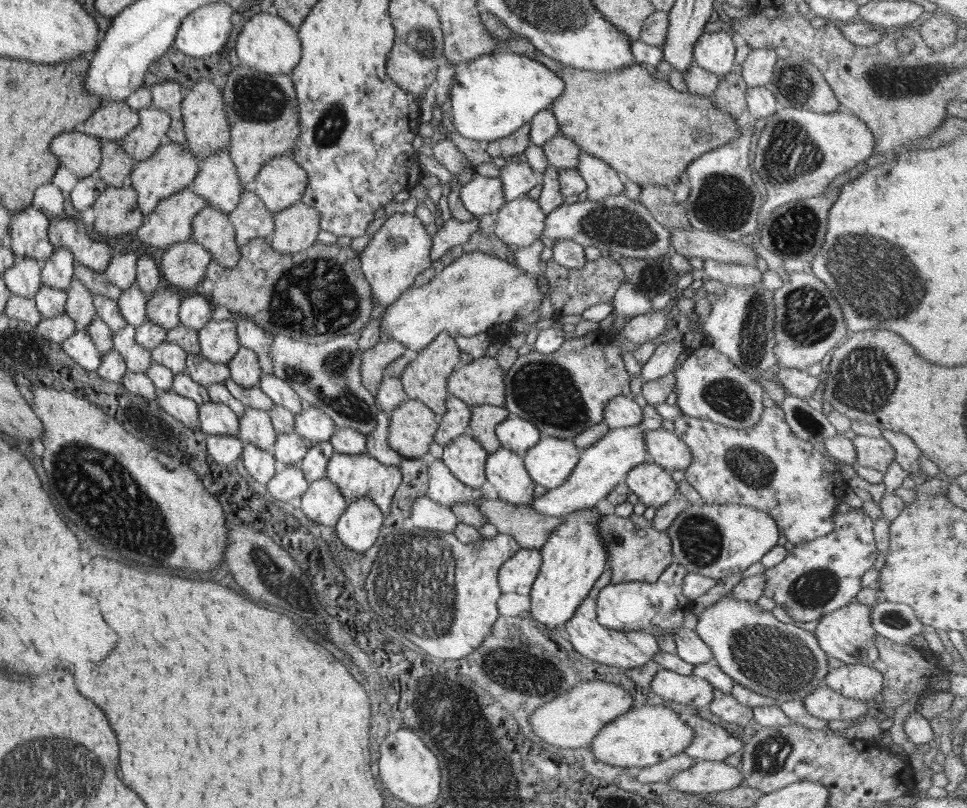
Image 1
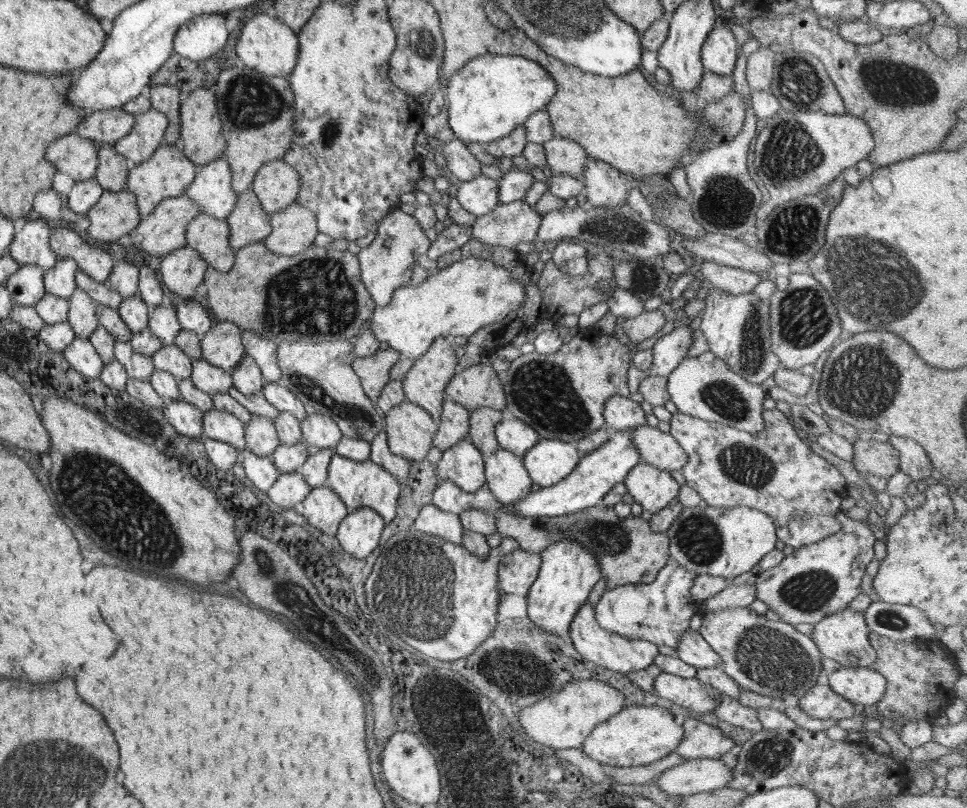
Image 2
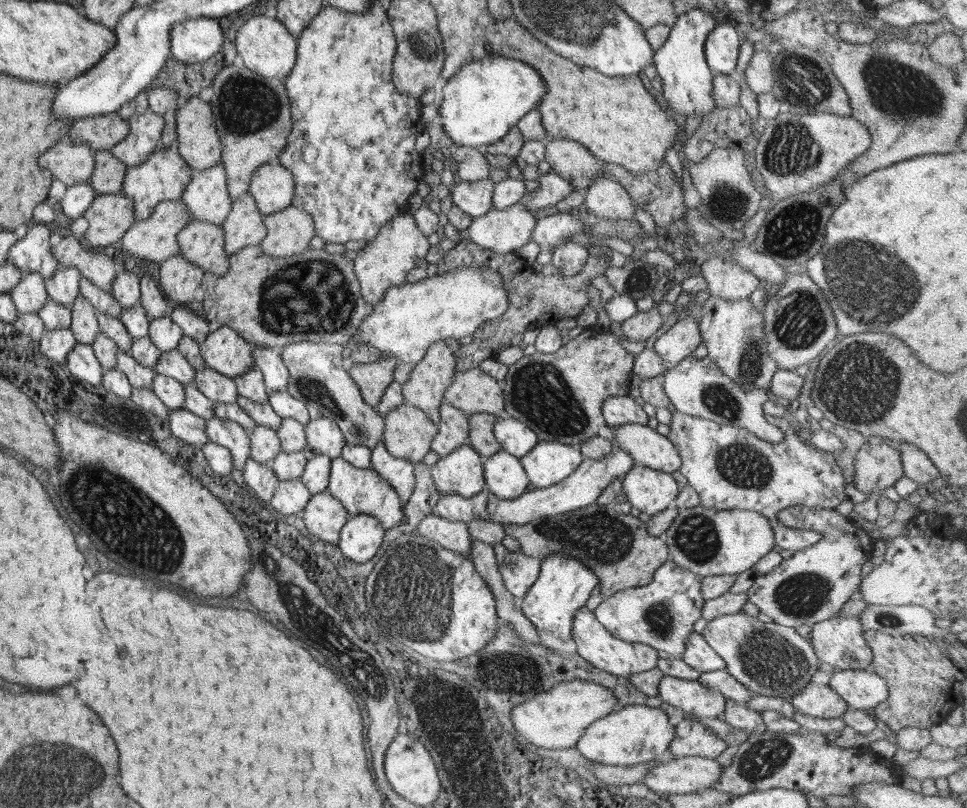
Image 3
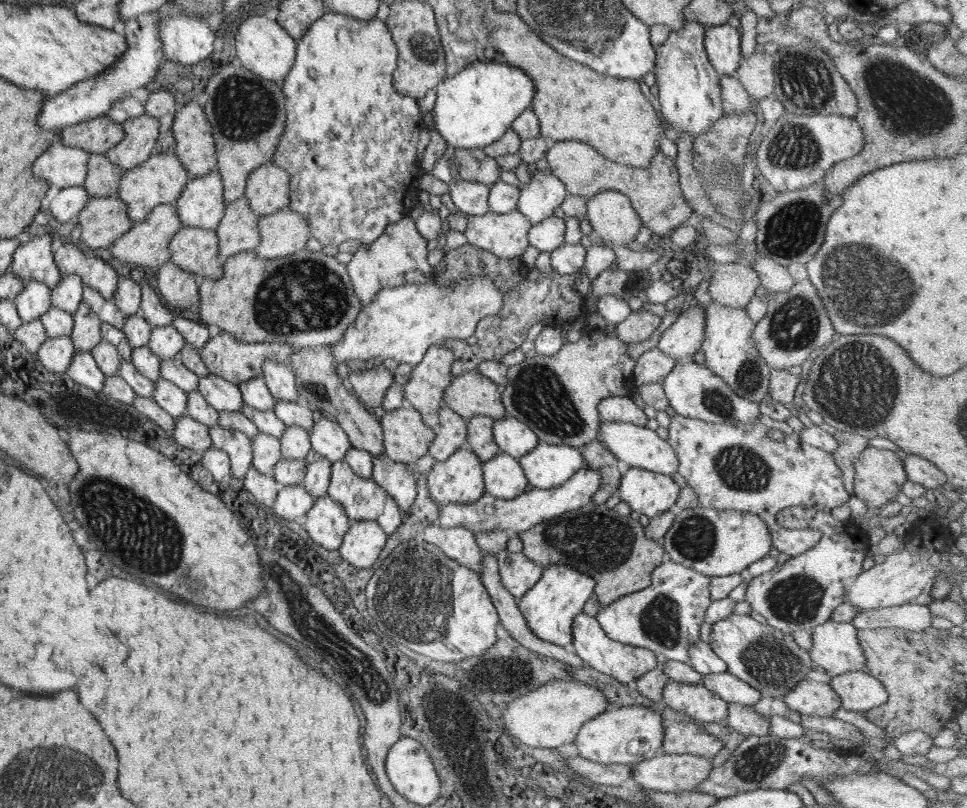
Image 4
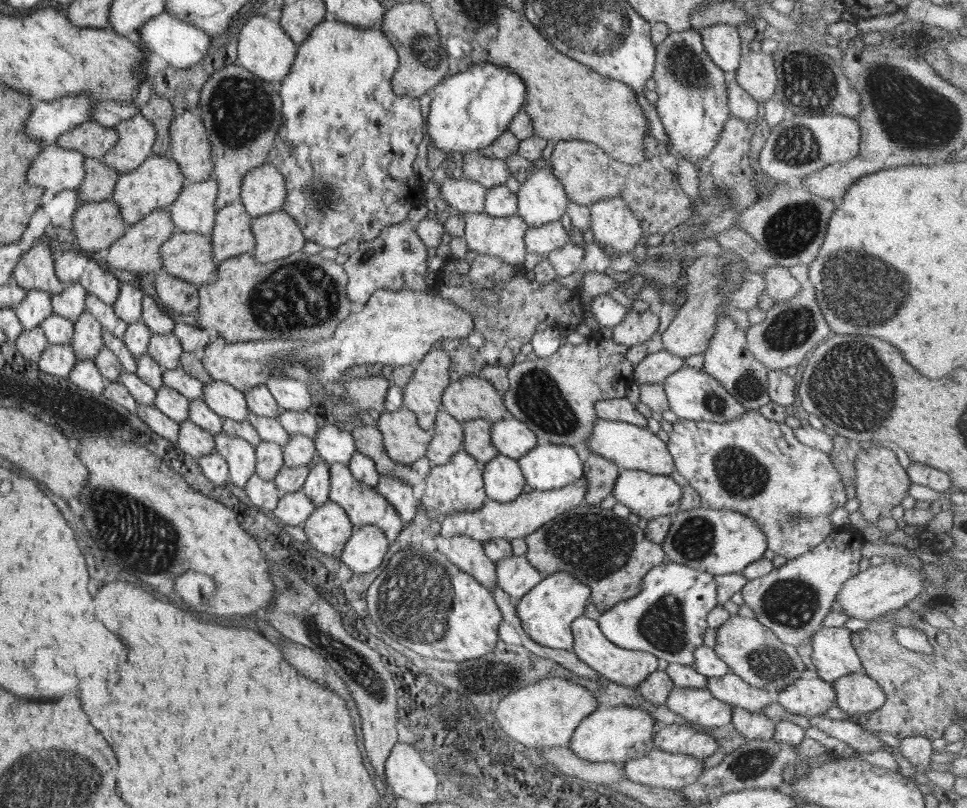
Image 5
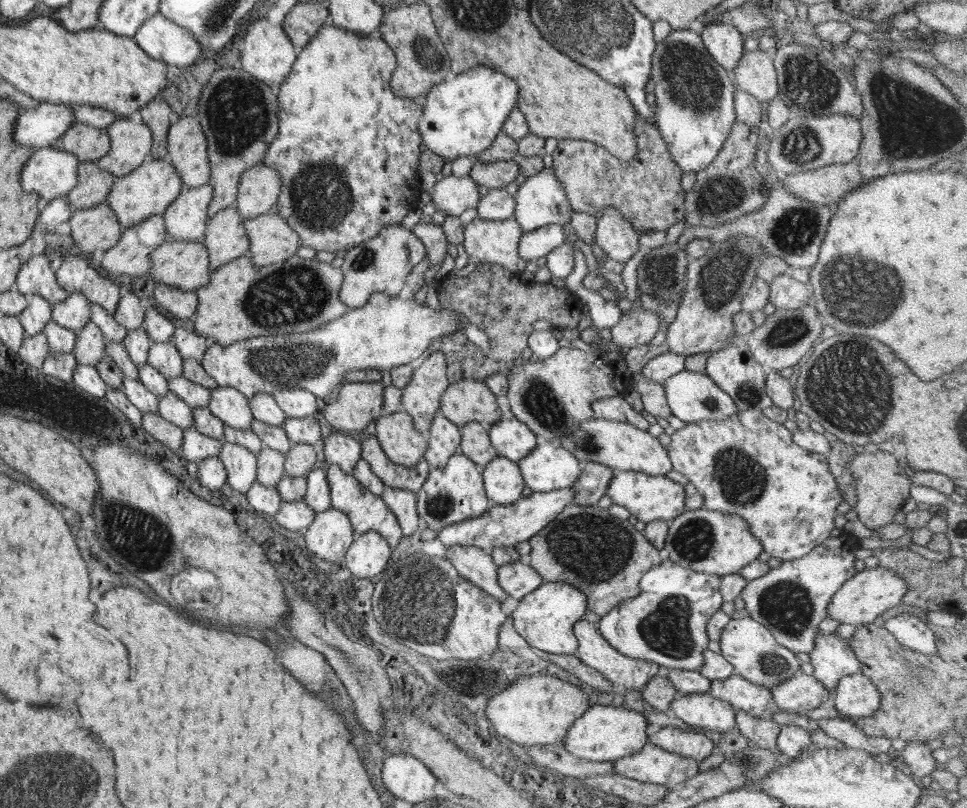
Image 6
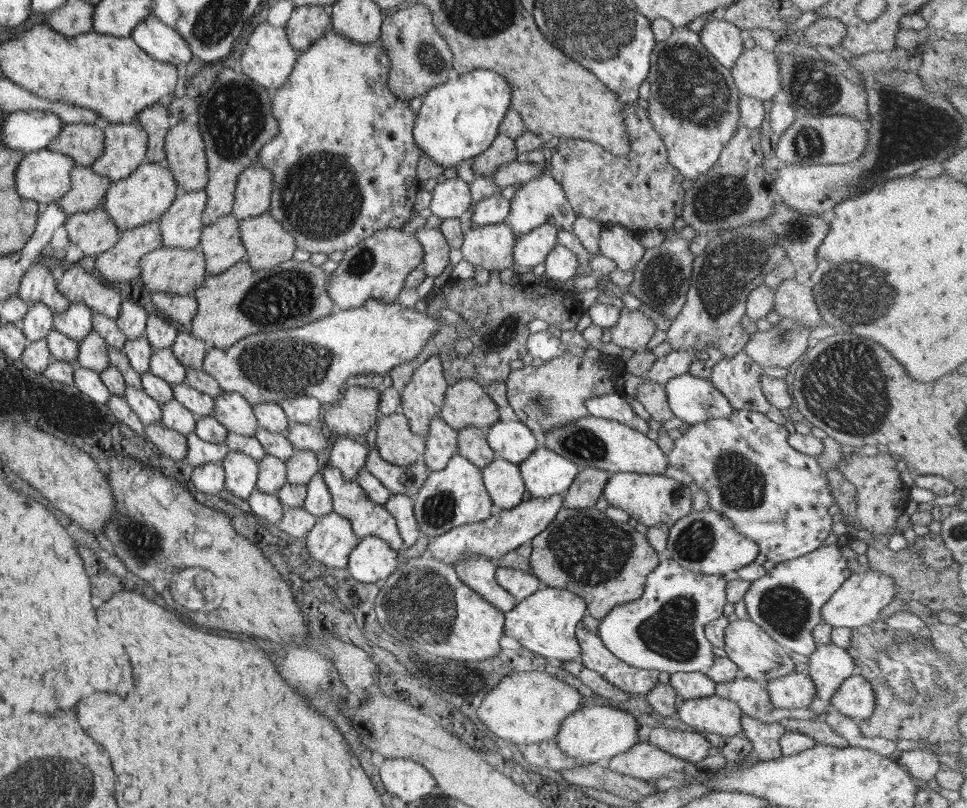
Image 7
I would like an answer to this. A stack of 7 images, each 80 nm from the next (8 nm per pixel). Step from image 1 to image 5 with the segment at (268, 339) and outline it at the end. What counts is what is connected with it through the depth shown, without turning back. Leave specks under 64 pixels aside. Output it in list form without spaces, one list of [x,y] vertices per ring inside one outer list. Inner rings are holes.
[[[270,375],[265,382],[277,405],[291,411],[313,411],[313,398],[307,385],[286,375]]]

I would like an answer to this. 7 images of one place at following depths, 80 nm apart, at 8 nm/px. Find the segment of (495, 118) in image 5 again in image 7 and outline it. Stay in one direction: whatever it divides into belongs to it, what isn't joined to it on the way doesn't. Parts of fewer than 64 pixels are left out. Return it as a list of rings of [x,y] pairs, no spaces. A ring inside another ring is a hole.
[[[488,69],[472,70],[454,80],[432,87],[423,97],[413,137],[421,152],[444,170],[480,156],[495,136],[511,106],[512,87],[500,74]]]

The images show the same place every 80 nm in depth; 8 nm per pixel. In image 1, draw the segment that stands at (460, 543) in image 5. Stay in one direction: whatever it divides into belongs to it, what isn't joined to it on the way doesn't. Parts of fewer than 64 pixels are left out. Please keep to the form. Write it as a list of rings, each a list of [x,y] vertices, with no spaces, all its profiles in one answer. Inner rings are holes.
[[[427,494],[414,499],[410,507],[412,524],[416,529],[432,529],[444,532],[454,532],[457,516],[450,508],[432,500]]]

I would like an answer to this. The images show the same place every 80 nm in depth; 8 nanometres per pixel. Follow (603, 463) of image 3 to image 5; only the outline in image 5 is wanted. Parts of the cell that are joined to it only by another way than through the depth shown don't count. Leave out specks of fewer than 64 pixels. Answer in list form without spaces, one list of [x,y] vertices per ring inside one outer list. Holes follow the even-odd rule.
[[[582,475],[578,480],[551,491],[533,489],[532,492],[522,493],[512,502],[498,502],[486,500],[485,503],[473,511],[454,511],[443,517],[441,522],[441,534],[444,538],[454,535],[466,535],[480,544],[492,539],[524,539],[532,534],[548,521],[554,520],[557,516],[566,511],[580,506],[584,503],[585,494],[588,490],[588,479]]]

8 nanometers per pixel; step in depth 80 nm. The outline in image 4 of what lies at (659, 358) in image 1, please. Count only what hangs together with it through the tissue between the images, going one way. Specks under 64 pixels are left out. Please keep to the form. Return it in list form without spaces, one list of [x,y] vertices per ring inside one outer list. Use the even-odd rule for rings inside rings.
[[[700,304],[686,305],[676,321],[662,333],[657,348],[677,359],[677,362],[690,359],[701,350],[704,331],[705,307]]]

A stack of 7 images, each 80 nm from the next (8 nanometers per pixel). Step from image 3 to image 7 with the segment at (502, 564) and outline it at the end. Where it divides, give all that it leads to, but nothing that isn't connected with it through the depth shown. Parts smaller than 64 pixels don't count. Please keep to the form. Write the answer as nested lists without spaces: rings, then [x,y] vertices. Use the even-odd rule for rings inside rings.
[[[498,566],[495,577],[497,583],[515,598],[516,603],[534,594],[541,587],[539,578],[532,569],[525,571],[516,567]]]

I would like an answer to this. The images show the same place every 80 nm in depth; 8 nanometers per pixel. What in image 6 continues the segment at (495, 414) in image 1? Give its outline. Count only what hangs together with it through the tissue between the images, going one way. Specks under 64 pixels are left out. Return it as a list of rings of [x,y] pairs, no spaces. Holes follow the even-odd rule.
[[[479,422],[466,423],[460,428],[461,446],[459,452],[464,453],[477,465],[485,467],[497,457],[497,450],[489,440],[488,426]]]

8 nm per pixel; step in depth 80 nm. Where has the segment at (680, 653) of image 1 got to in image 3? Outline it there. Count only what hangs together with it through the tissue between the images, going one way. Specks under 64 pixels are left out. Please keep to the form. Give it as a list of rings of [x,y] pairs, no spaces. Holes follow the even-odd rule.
[[[695,631],[692,632],[692,636],[686,640],[683,653],[681,660],[701,673],[726,670],[724,660],[722,660],[722,658],[716,654],[717,652],[705,642],[705,639]]]

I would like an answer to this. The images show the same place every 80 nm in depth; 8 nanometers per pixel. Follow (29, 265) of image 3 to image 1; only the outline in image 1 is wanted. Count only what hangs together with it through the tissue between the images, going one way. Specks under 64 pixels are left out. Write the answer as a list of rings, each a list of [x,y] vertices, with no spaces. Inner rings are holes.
[[[30,206],[22,212],[13,212],[9,244],[16,258],[29,256],[40,264],[54,252],[55,245],[48,240],[48,218]]]

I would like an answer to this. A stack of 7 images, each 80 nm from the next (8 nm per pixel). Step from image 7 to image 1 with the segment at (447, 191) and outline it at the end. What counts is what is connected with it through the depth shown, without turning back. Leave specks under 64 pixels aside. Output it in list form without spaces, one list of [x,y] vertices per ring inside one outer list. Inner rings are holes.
[[[476,174],[460,189],[460,200],[475,217],[496,213],[506,204],[502,180]]]

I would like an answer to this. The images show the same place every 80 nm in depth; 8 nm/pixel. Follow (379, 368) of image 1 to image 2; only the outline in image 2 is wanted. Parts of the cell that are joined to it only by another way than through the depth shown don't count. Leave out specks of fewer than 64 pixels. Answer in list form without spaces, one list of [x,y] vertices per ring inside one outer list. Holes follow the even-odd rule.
[[[388,347],[386,350],[378,349],[373,355],[354,359],[354,372],[373,402],[376,402],[382,388],[389,381],[389,370],[400,358],[401,354],[396,349]]]

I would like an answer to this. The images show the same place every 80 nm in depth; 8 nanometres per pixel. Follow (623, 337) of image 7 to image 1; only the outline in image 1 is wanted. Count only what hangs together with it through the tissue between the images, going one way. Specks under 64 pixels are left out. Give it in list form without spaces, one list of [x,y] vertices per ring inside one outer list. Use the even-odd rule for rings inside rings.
[[[660,310],[628,319],[623,327],[626,340],[632,344],[650,343],[669,328],[670,321],[666,317],[666,311]]]

